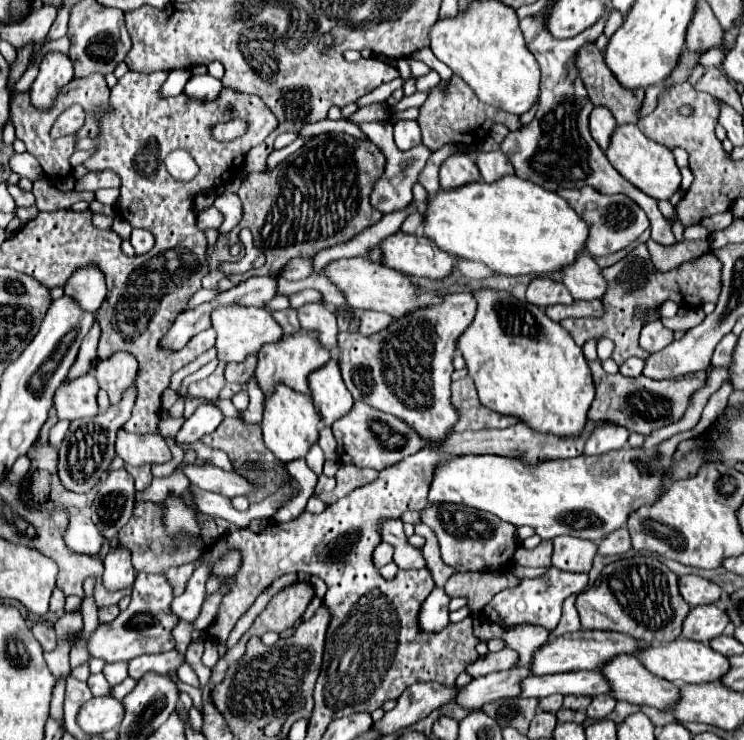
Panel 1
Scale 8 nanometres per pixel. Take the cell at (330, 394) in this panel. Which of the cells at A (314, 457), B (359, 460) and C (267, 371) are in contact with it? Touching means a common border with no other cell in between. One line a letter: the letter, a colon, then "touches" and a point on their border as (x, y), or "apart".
A: apart
B: touches (344, 414)
C: touches (311, 372)

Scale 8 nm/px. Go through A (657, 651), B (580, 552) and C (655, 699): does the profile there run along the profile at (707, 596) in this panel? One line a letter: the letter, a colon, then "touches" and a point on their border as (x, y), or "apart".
A: apart
B: apart
C: apart

